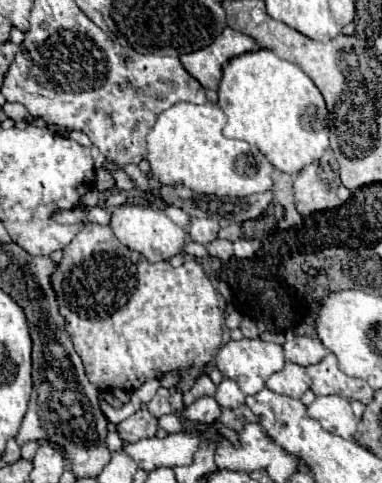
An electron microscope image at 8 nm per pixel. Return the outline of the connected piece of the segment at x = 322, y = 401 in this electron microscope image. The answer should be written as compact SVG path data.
M318 396L308 408L306 414L322 424L324 430L342 436L352 438L356 434L356 418L350 408L350 402L342 396Z

